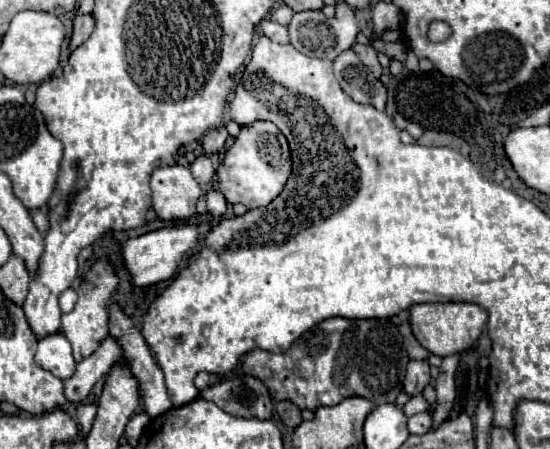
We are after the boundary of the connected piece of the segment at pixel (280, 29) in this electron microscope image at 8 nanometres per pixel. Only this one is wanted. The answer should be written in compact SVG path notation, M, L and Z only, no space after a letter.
M263 18L257 26L259 26L259 28L263 30L263 34L265 34L267 38L271 38L273 42L281 42L281 44L287 44L287 42L289 42L289 34L287 34L287 28L285 28L285 26L281 26L281 24L277 24L277 22L269 20L269 18Z

